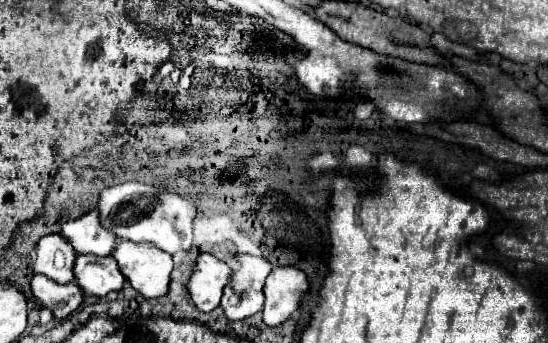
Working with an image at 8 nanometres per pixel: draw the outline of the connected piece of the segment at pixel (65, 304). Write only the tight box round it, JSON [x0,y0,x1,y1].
[32,275,84,319]

